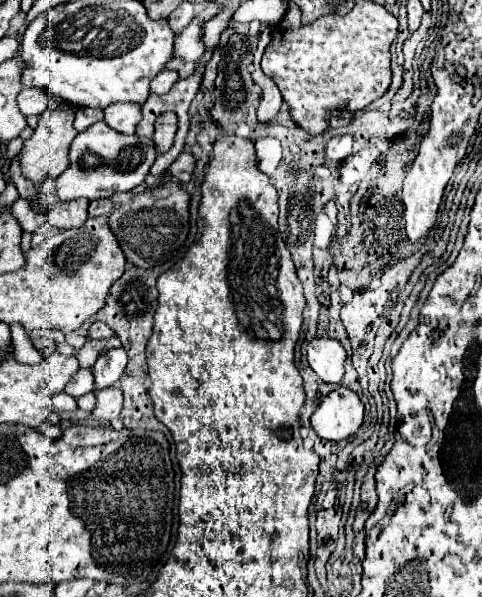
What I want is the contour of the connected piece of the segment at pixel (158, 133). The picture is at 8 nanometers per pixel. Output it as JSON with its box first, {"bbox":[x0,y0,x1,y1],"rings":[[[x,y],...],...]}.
{"bbox":[154,113,176,153],"rings":[[[164,113],[160,115],[160,119],[156,119],[156,127],[154,127],[154,145],[158,153],[166,153],[172,143],[174,143],[174,135],[176,135],[176,115],[172,113]]]}

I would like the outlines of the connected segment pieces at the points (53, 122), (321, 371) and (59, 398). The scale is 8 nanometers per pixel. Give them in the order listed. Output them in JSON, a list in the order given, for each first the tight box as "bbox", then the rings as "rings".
[{"bbox":[20,105,78,187],"rings":[[[68,105],[68,109],[46,109],[42,113],[38,127],[34,129],[34,135],[28,141],[24,141],[22,155],[20,155],[20,169],[36,187],[46,179],[46,175],[55,177],[56,180],[60,171],[68,167],[68,145],[78,133],[72,127],[74,113],[76,113],[74,105]]]},{"bbox":[308,337,346,383],"rings":[[[314,337],[308,343],[308,363],[314,373],[326,383],[340,383],[344,375],[346,351],[338,339]]]},{"bbox":[52,393,78,411],"rings":[[[56,393],[56,395],[52,397],[52,403],[54,403],[56,411],[74,411],[74,409],[78,409],[76,399],[72,399],[72,397],[66,395],[66,393]]]}]

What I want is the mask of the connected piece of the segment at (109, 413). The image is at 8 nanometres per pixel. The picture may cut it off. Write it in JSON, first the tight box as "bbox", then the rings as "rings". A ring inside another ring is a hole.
{"bbox":[90,387,122,421],"rings":[[[108,387],[108,389],[98,391],[96,407],[92,409],[90,415],[94,419],[110,421],[110,419],[116,419],[120,415],[120,409],[122,409],[122,391],[120,391],[120,387]]]}

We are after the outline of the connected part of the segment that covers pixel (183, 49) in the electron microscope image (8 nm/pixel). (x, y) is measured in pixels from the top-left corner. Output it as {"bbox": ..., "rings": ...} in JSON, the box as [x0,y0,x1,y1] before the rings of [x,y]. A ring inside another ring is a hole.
{"bbox":[176,3,218,61],"rings":[[[208,3],[204,11],[200,11],[192,23],[176,37],[176,55],[180,55],[186,61],[198,61],[204,53],[204,43],[202,43],[202,23],[206,19],[212,19],[212,15],[216,15],[218,7],[214,3]]]}

